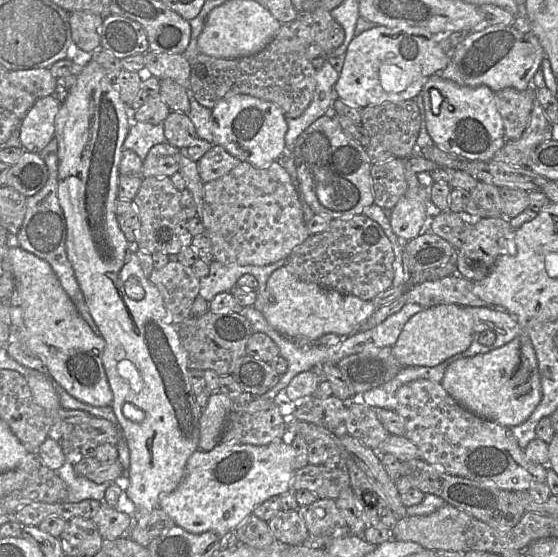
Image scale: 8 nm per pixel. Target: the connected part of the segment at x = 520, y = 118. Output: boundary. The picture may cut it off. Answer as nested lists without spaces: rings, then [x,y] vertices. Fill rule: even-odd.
[[[504,88],[494,92],[506,141],[519,139],[526,130],[535,100],[535,91],[533,88],[524,91]]]

